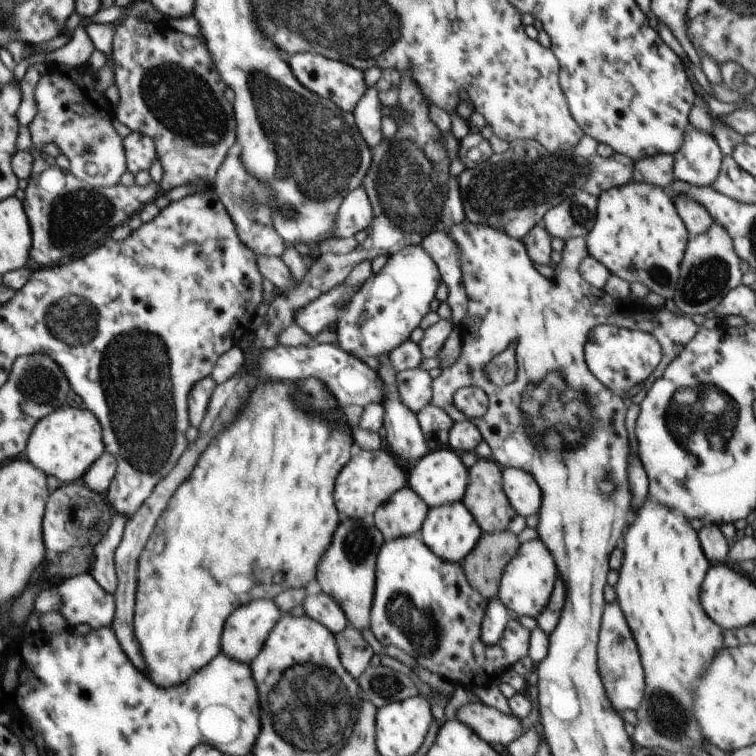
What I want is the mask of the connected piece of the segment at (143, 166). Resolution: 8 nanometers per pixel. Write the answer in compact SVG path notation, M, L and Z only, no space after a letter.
M132 132L123 138L123 145L127 158L127 170L131 173L148 171L157 159L155 142L146 135Z

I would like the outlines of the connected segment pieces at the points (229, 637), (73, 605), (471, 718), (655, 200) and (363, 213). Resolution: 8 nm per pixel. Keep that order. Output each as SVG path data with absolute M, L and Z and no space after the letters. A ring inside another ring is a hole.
M273 600L249 601L226 620L220 650L228 658L250 666L282 615Z
M91 573L67 578L58 586L62 597L60 612L70 627L90 625L92 629L110 627L116 612L115 596L100 587Z
M480 702L462 705L457 710L457 719L488 744L508 747L510 742L524 734L518 717L502 714L496 708Z
M634 180L608 189L598 196L596 222L586 235L589 255L601 262L612 275L629 283L642 282L665 300L673 299L690 239L673 199L662 187Z
M363 188L348 191L342 199L333 222L333 236L348 238L360 230L368 230L373 219L371 200Z

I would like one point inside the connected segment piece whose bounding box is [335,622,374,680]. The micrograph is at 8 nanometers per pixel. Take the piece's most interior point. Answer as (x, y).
(355, 652)

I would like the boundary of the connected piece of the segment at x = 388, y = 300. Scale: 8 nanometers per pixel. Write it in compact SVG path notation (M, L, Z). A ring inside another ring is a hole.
M429 244L410 245L391 254L384 267L368 278L345 306L343 315L333 328L337 334L338 346L359 359L366 356L374 358L387 356L391 350L409 340L412 331L420 326L422 318L430 312L430 302L435 298L434 294L441 282L441 275L442 272L434 261Z

